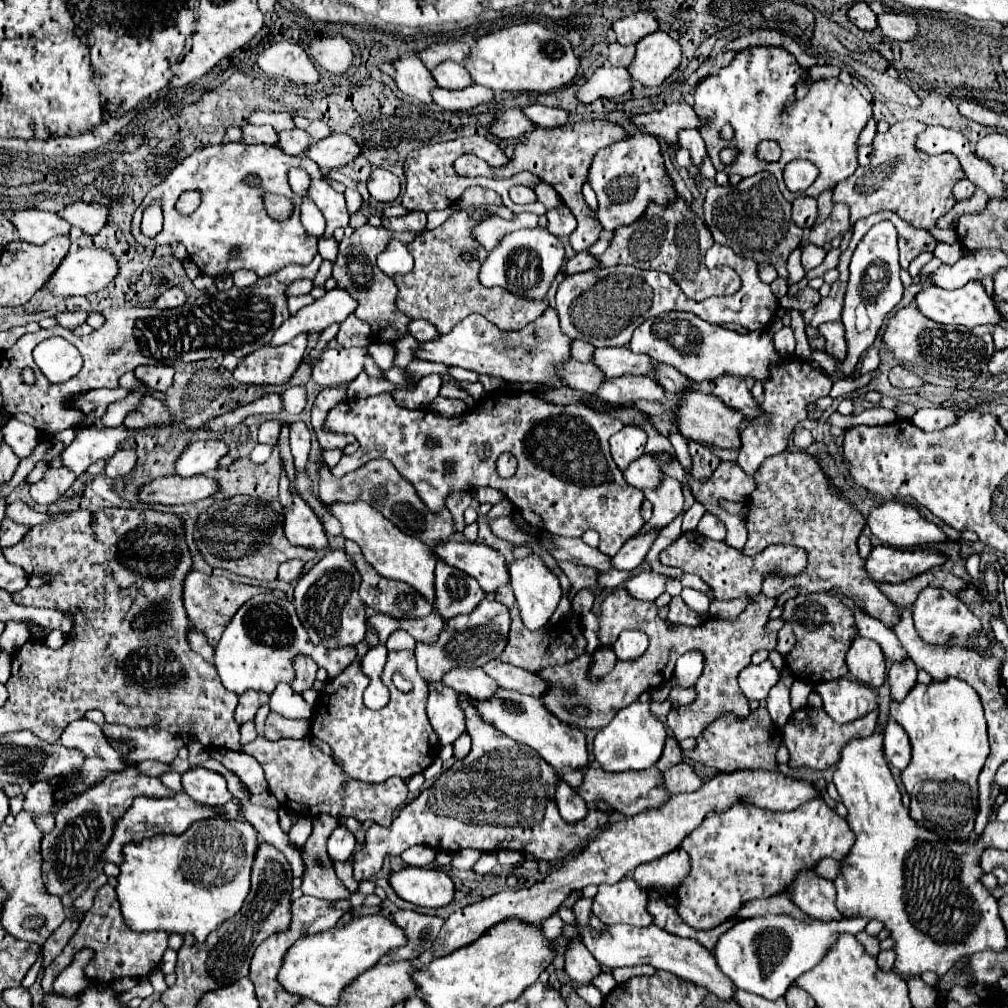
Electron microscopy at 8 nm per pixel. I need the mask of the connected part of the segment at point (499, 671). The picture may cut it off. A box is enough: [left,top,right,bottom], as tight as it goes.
[482,658,546,698]

